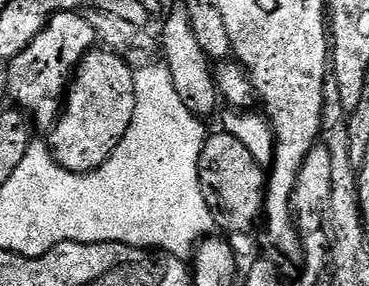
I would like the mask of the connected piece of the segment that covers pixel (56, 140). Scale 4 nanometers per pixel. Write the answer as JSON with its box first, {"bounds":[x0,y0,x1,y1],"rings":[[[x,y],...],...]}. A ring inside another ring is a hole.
{"bounds":[50,49,135,175],"rings":[[[107,49],[89,51],[70,80],[66,102],[50,132],[56,164],[79,175],[98,169],[109,159],[122,137],[126,137],[135,104],[134,71],[130,64]]]}

